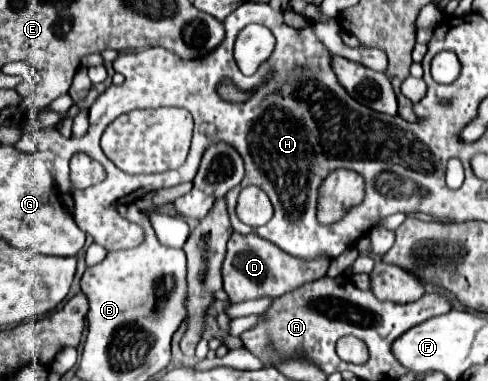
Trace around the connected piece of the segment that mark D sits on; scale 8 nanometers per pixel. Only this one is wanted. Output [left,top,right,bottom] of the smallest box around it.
[223,232,331,302]

